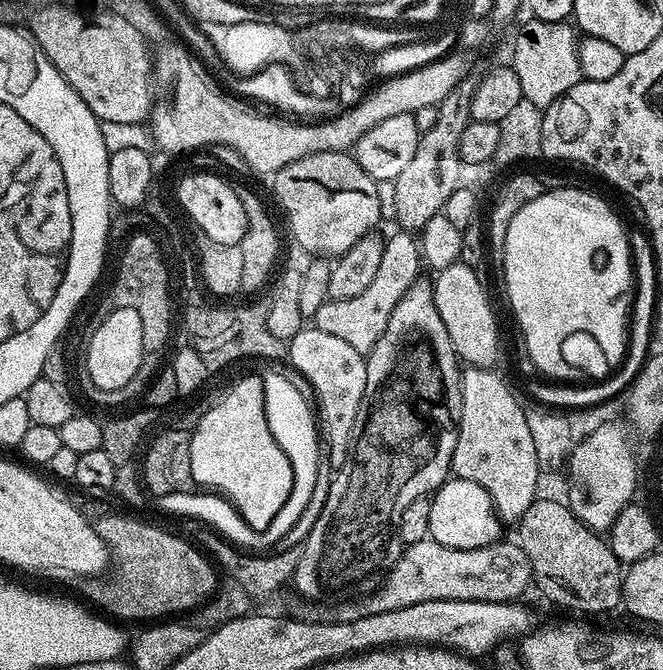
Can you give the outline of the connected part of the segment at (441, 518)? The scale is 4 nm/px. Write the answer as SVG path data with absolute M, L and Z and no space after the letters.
M449 478L441 488L432 493L430 506L430 526L428 535L442 546L458 550L474 550L490 546L501 539L502 521L496 512L490 494L478 482L466 482Z

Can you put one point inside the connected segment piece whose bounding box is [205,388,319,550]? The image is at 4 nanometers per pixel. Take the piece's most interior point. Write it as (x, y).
(292, 420)

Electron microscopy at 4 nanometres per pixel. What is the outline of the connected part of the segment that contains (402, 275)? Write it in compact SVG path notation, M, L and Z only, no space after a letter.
M396 230L384 241L384 253L382 262L378 265L378 274L370 286L362 294L355 298L345 300L327 299L314 317L314 327L322 330L322 334L330 334L334 338L342 338L342 342L354 346L354 350L367 353L382 338L386 330L386 324L390 322L390 314L394 314L394 308L398 302L402 302L402 294L414 286L416 280L421 279L422 253L417 237L413 233Z

